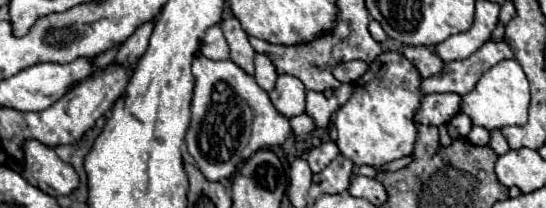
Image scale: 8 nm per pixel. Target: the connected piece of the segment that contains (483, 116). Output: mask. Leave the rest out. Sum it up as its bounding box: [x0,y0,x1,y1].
[461,60,529,130]

